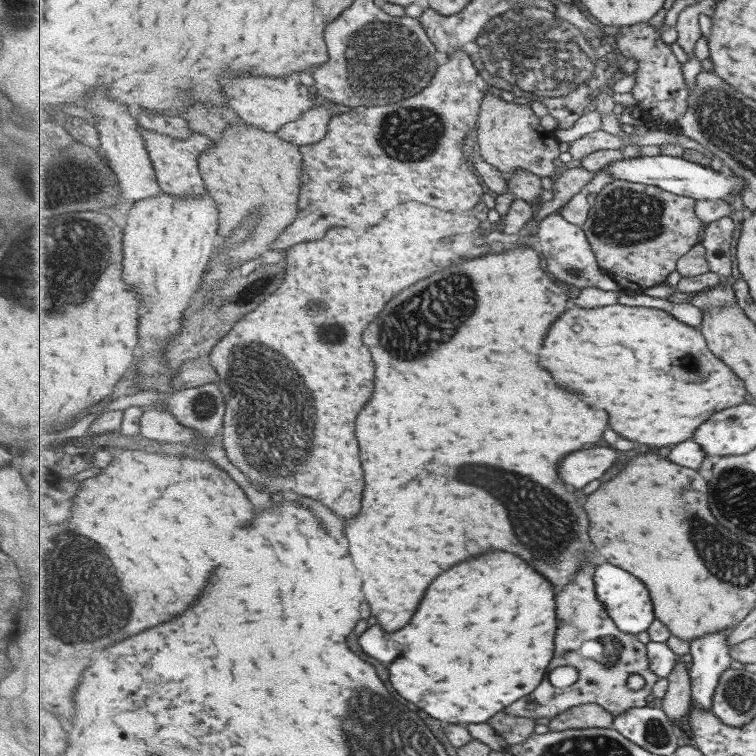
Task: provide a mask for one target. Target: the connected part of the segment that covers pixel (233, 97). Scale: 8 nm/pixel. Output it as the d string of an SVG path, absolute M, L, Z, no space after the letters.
M245 76L245 78L233 78L223 82L225 99L231 102L233 109L237 111L240 120L253 124L265 132L278 132L286 124L299 120L301 116L315 105L312 93L308 86L302 84L296 77L273 78L269 76Z

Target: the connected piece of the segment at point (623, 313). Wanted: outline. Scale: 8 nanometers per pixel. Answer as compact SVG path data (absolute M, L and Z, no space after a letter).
M619 303L599 308L569 308L549 330L549 340L545 340L545 348L541 350L541 364L553 372L557 384L577 392L583 400L589 400L593 408L609 410L611 418L617 422L611 426L631 426L617 428L623 438L657 448L689 440L703 420L707 422L721 408L725 411L750 400L744 381L709 350L702 330L677 320L661 308Z

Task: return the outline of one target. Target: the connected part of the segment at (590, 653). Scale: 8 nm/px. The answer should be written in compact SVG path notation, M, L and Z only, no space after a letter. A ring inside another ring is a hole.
M589 568L581 570L573 584L559 588L557 592L557 616L561 616L561 628L557 632L557 660L553 660L549 673L561 666L573 666L579 669L579 680L573 686L557 688L549 676L545 676L541 688L537 688L537 692L531 696L525 696L525 700L511 704L507 708L507 714L535 720L552 720L571 707L597 703L617 717L633 708L648 706L647 698L653 694L653 686L659 680L649 662L648 647L639 641L636 634L623 632L609 616L608 610L597 596L595 576L596 572L589 572ZM631 674L639 674L645 679L643 688L637 691L627 688L627 678ZM529 702L536 703L536 708L527 708Z

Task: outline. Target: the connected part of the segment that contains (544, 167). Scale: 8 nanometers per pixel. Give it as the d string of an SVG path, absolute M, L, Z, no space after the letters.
M485 90L474 138L478 142L483 158L507 176L520 169L531 171L532 174L542 178L555 174L553 162L561 154L557 149L559 140L556 138L554 128L546 129L543 126L541 118L535 115L529 102L520 103L518 100L506 102Z

